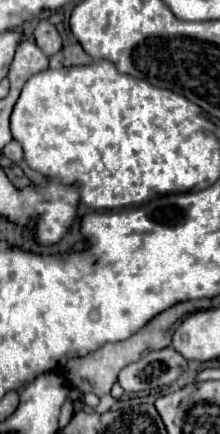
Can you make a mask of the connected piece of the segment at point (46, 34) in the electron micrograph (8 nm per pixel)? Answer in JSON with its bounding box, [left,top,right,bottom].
[33,21,63,55]

